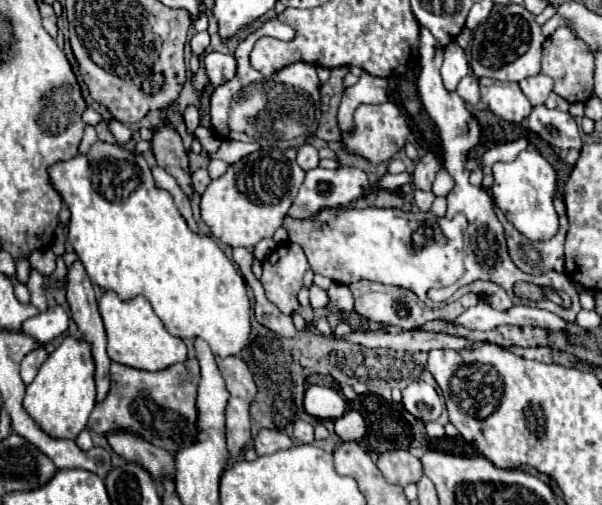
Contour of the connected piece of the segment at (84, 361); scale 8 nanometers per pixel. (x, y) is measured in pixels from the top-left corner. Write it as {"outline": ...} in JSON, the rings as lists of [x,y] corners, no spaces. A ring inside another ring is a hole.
{"outline":[[[66,337],[62,345],[46,359],[36,379],[28,385],[24,397],[24,409],[32,421],[54,439],[76,439],[82,429],[86,429],[88,417],[96,405],[96,385],[94,385],[94,365],[88,343]]]}

